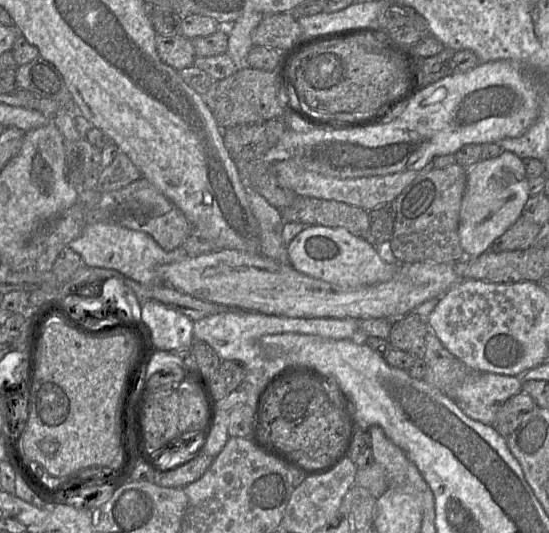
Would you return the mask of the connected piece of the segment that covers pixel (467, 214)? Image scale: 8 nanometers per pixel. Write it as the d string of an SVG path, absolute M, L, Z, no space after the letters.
M503 151L498 157L480 160L468 170L458 225L465 257L477 257L489 251L492 243L522 216L529 197L525 166L512 152Z

